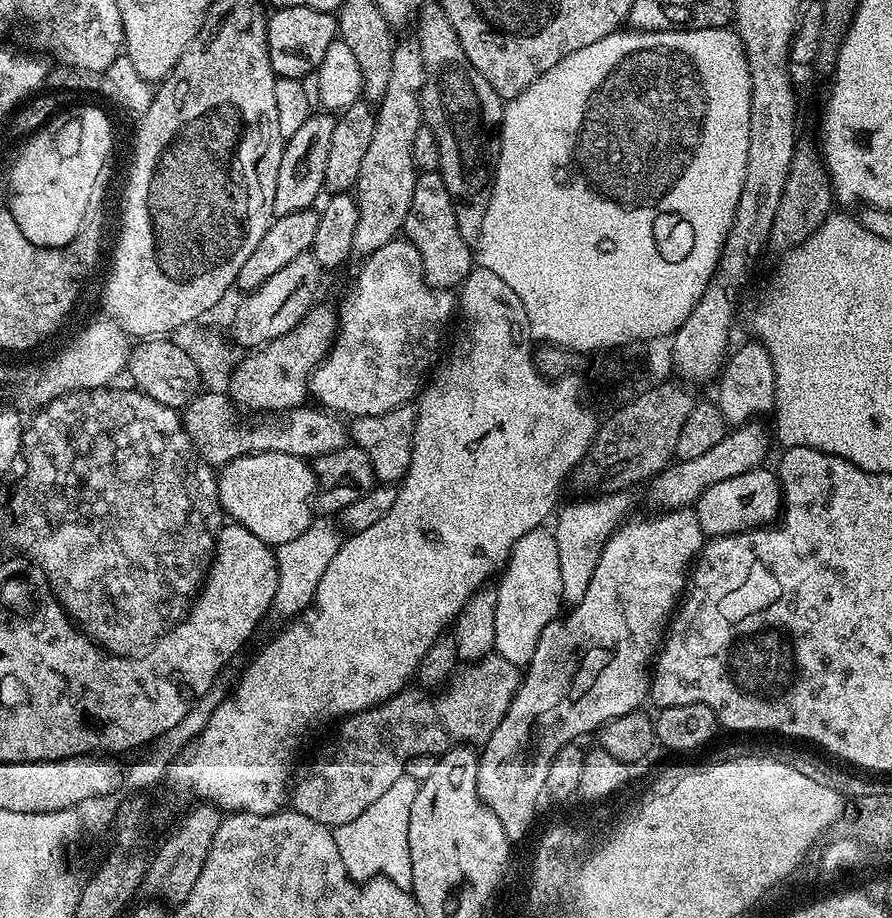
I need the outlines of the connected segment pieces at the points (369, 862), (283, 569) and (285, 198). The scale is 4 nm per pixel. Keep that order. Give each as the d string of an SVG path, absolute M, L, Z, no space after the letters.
M403 775L378 802L367 807L358 818L334 828L332 837L338 846L338 854L342 854L342 862L346 866L348 876L352 880L363 882L383 878L394 881L399 888L411 889L412 863L408 831L410 806L414 806L414 798L418 795L419 789L419 780Z
M316 518L306 531L294 538L294 542L286 542L275 549L278 566L278 590L274 594L272 612L275 615L295 617L311 604L316 596L318 582L322 582L322 574L326 574L326 566L330 566L330 558L338 554L342 543L341 529L331 524L331 519Z
M320 110L306 118L306 122L295 131L293 137L285 139L282 166L278 166L278 186L274 194L276 216L286 216L312 208L320 192L325 191L326 164L330 158L330 142L335 125L336 116Z

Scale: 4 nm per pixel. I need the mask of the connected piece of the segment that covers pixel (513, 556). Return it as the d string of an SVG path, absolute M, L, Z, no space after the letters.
M541 526L530 530L530 534L522 534L522 538L518 538L512 547L499 580L500 588L495 589L494 652L507 662L526 666L534 658L534 650L542 638L542 632L562 612L562 577L553 533Z

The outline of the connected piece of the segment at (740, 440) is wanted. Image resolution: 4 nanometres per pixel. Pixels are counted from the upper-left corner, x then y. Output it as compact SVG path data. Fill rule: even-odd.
M749 422L733 427L724 435L722 442L718 442L718 446L706 450L706 454L702 454L699 458L690 458L689 460L677 459L668 465L663 472L652 477L647 485L648 496L652 499L652 504L656 508L664 508L660 510L675 510L677 508L692 508L695 502L704 491L710 486L714 486L714 482L726 482L726 478L738 478L738 474L746 474L750 470L761 467L765 463L764 459L768 456L768 436L770 440L770 432L760 425L760 422Z

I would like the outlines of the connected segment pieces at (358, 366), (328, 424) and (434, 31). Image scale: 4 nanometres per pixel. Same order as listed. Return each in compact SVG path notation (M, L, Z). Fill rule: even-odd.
M397 238L386 242L386 246L378 246L378 250L363 257L359 263L360 269L352 280L352 289L345 294L340 312L338 308L336 339L323 362L312 371L310 381L311 395L317 396L325 409L348 418L386 414L409 403L421 391L426 377L441 359L440 347L444 344L448 323L452 316L454 320L454 309L458 304L457 297L449 289L429 286L422 270L422 258L407 238Z
M204 390L183 409L182 419L201 460L213 466L223 466L234 458L255 452L281 452L315 458L330 454L349 443L349 429L339 415L319 407L308 407L301 406L285 411L283 415L270 414L265 418L256 418L260 420L246 421L240 420L237 405L223 391Z
M432 2L421 10L420 16L424 19L424 40L422 39L422 51L424 53L424 90L422 93L422 120L437 139L440 151L439 173L450 190L450 198L454 206L454 214L458 218L458 234L466 243L476 246L482 238L482 218L486 218L486 210L490 210L490 198L492 197L492 183L496 177L496 160L500 157L500 125L504 123L505 101L474 70L470 58L462 50L462 42L458 42L458 34L446 18L446 14L440 8L439 3Z

